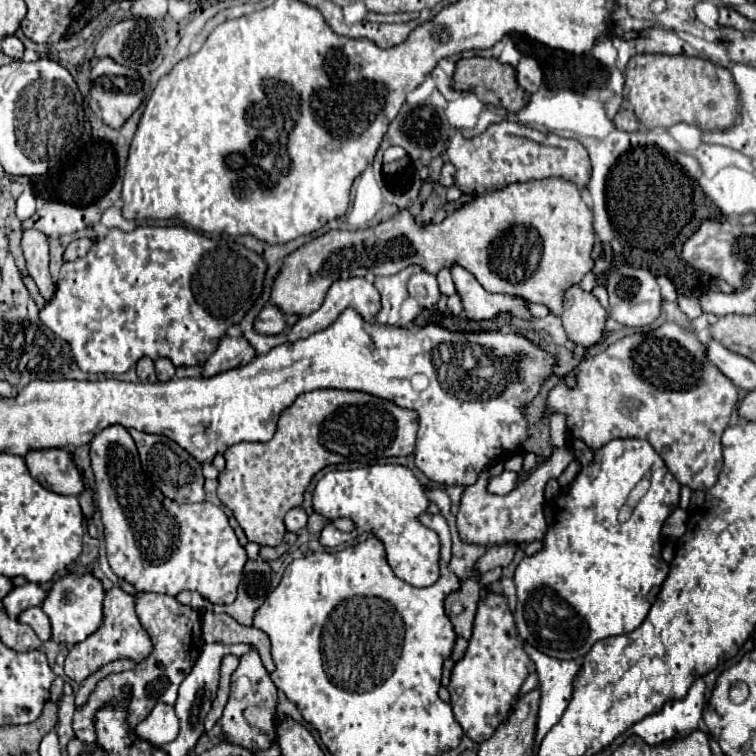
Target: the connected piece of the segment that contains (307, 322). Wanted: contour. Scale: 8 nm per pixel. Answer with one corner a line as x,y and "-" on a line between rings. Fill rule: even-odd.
350,277
334,281
334,285
328,289
324,297
322,307
312,315
302,317
290,329
288,341
306,339
316,331
326,329
348,307
358,311
366,321
374,321
374,315
380,309
380,293
376,291
374,283
368,281
366,277

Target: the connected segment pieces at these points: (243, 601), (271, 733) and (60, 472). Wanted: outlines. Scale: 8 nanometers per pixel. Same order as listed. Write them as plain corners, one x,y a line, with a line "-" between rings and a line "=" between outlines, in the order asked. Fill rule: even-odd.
262,559
248,561
244,567
244,581
240,581
238,597
232,605
212,605
212,611
224,611
240,625
252,625
256,609
264,603
270,589
270,565
=
248,651
246,655
240,657
240,665
232,675
232,691
230,691
230,699
224,707
220,725
224,735
228,735
230,743
234,745
242,745
248,751
260,751
260,749
268,749
270,743
276,739
276,725
274,725
274,715
276,715
276,701
278,701
278,689
272,687
270,675
264,669
260,655
256,651
-
246,677
248,685
244,685
244,689
238,693
236,685
238,679
=
40,449
30,451
24,459
30,475
42,487
54,493
80,495
80,489
84,489
84,483
80,479
82,475
74,463
72,453
64,449

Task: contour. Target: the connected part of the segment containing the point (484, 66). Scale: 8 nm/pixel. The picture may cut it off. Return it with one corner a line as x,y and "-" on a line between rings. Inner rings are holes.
484,57
460,59
456,63
454,89
458,89
458,91
472,91
484,103
488,103
488,91
494,91
496,93
496,105
502,105
510,113
522,111
528,105
528,99
530,99
530,95
516,83
516,69
512,65
504,65
498,59
484,59

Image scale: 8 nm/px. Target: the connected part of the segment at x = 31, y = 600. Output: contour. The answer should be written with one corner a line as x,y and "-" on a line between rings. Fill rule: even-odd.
26,583
22,587
14,587
6,597
4,597
4,609
10,617
18,617
22,611
30,607
42,605
46,593
40,585
36,583

